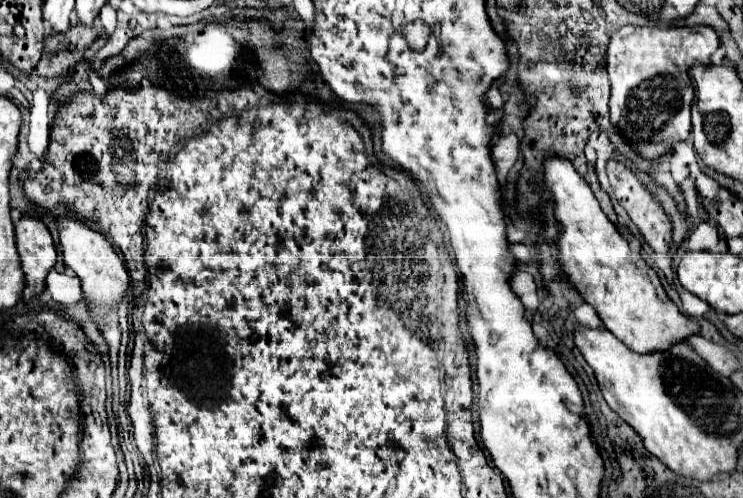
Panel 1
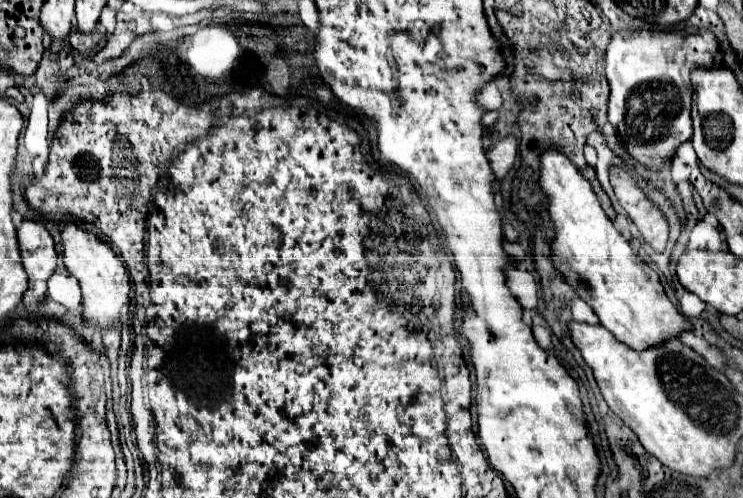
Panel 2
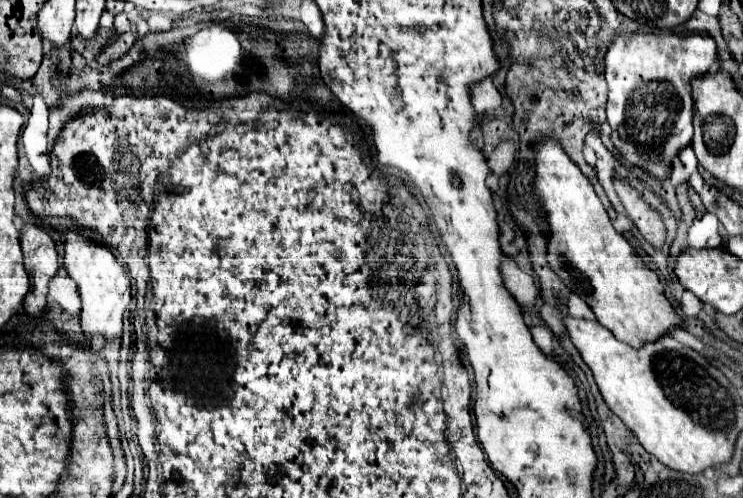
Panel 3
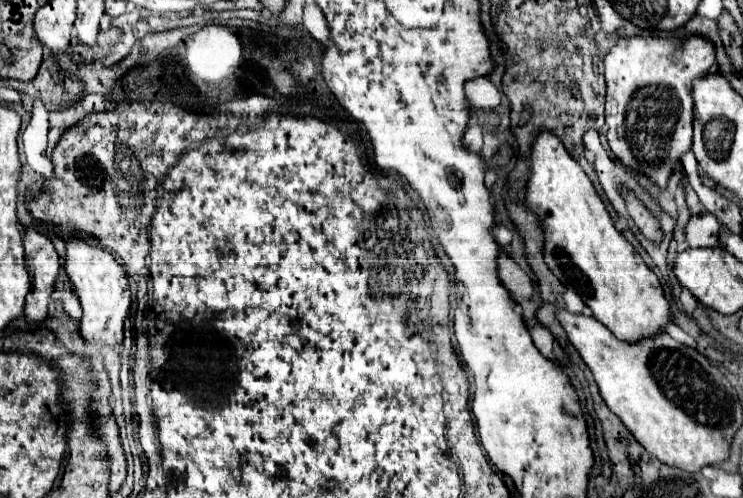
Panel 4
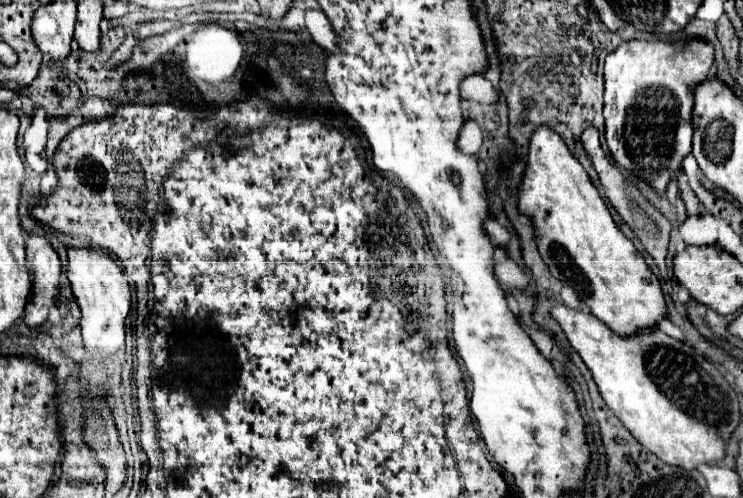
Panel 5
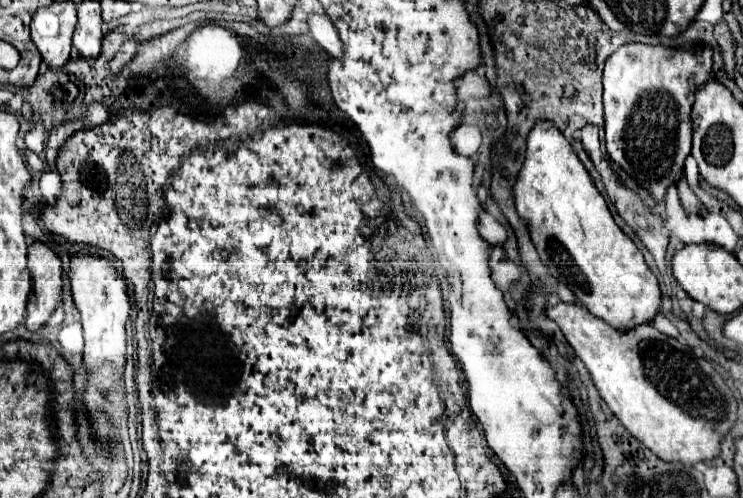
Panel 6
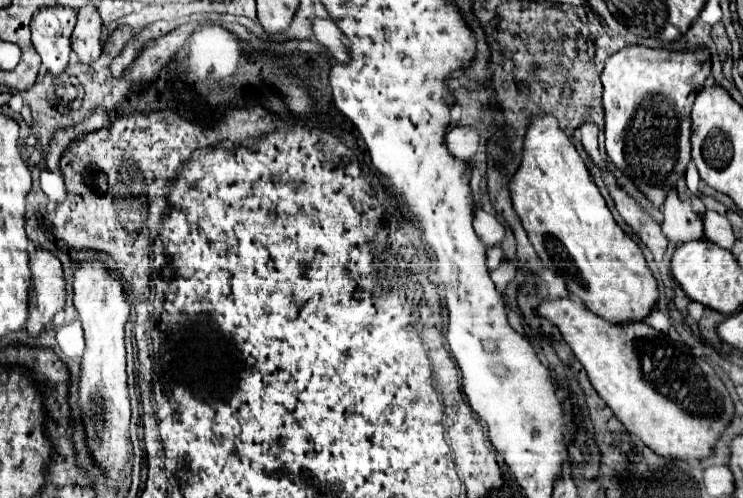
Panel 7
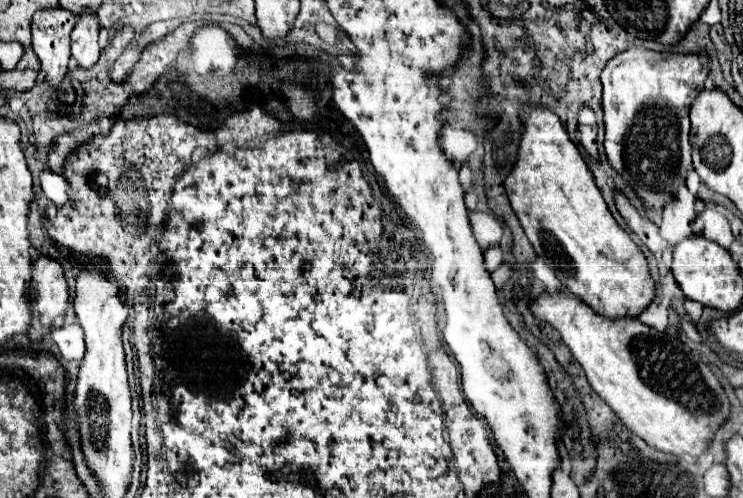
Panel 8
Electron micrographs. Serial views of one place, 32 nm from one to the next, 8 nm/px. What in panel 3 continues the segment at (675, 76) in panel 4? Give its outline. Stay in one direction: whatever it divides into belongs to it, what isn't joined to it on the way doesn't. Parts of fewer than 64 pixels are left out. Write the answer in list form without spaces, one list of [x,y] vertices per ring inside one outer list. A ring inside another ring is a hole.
[[[618,34],[612,42],[612,48],[608,48],[608,54],[604,58],[606,64],[606,82],[608,82],[608,124],[612,128],[610,140],[614,150],[632,166],[638,166],[640,170],[652,174],[660,182],[664,182],[672,170],[674,158],[690,146],[692,142],[692,78],[698,74],[708,72],[716,64],[716,44],[710,36],[702,34],[632,34],[624,38],[624,34]]]

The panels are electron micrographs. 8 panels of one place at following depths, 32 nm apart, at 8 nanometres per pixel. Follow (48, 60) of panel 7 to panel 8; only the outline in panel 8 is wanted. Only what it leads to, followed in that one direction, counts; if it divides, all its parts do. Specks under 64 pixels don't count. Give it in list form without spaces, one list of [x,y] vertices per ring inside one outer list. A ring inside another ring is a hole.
[[[62,8],[40,10],[32,20],[32,48],[52,92],[60,90],[60,84],[68,72],[70,32],[74,24],[74,14]]]

